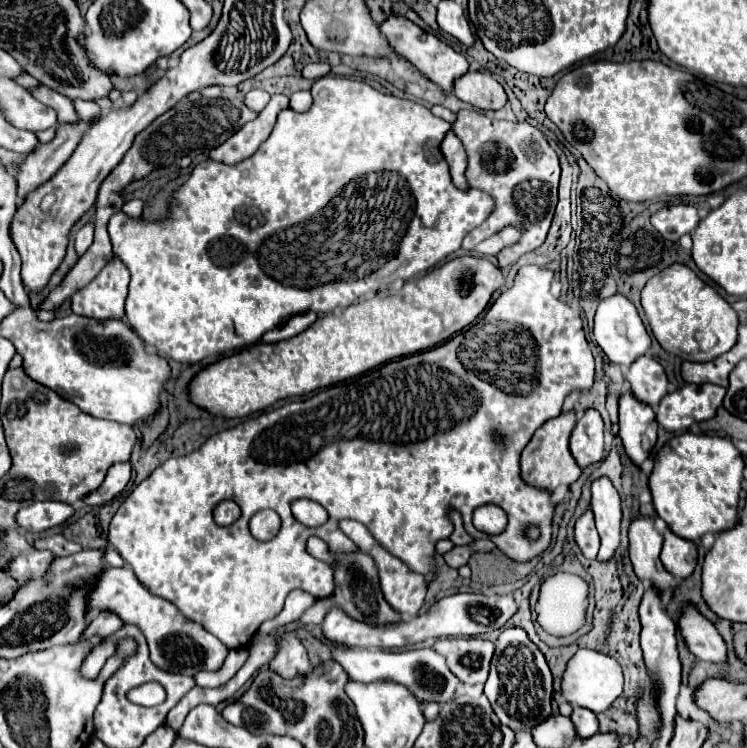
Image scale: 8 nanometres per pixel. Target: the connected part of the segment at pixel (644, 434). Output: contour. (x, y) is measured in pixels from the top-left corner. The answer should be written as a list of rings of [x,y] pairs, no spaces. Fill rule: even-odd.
[[[631,392],[623,394],[619,400],[619,436],[637,468],[649,458],[657,442],[657,426],[649,424],[655,424],[655,412],[633,398]]]

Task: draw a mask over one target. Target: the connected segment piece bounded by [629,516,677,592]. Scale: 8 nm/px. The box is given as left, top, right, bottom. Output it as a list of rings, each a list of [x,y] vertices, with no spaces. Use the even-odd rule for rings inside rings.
[[[637,516],[629,524],[629,556],[637,576],[665,592],[677,582],[659,560],[661,544],[663,536],[655,530],[655,516]]]

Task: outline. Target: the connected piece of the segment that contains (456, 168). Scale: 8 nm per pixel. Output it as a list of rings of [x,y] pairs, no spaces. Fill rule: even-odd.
[[[453,130],[447,132],[443,144],[441,144],[441,152],[445,156],[445,160],[449,162],[451,168],[451,176],[453,176],[453,184],[461,190],[469,190],[469,184],[465,180],[465,168],[467,168],[467,154],[465,148],[461,144],[461,140],[455,136]]]

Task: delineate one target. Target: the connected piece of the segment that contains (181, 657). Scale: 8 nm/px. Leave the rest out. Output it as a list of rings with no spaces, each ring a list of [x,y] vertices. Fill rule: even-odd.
[[[105,566],[101,570],[101,576],[97,576],[97,584],[93,584],[93,588],[89,590],[85,614],[91,618],[93,614],[105,610],[115,612],[127,624],[137,624],[147,638],[151,660],[167,672],[193,676],[199,670],[219,670],[229,654],[229,648],[213,634],[209,634],[201,624],[187,620],[173,604],[169,604],[159,596],[153,596],[127,566],[123,568]]]

